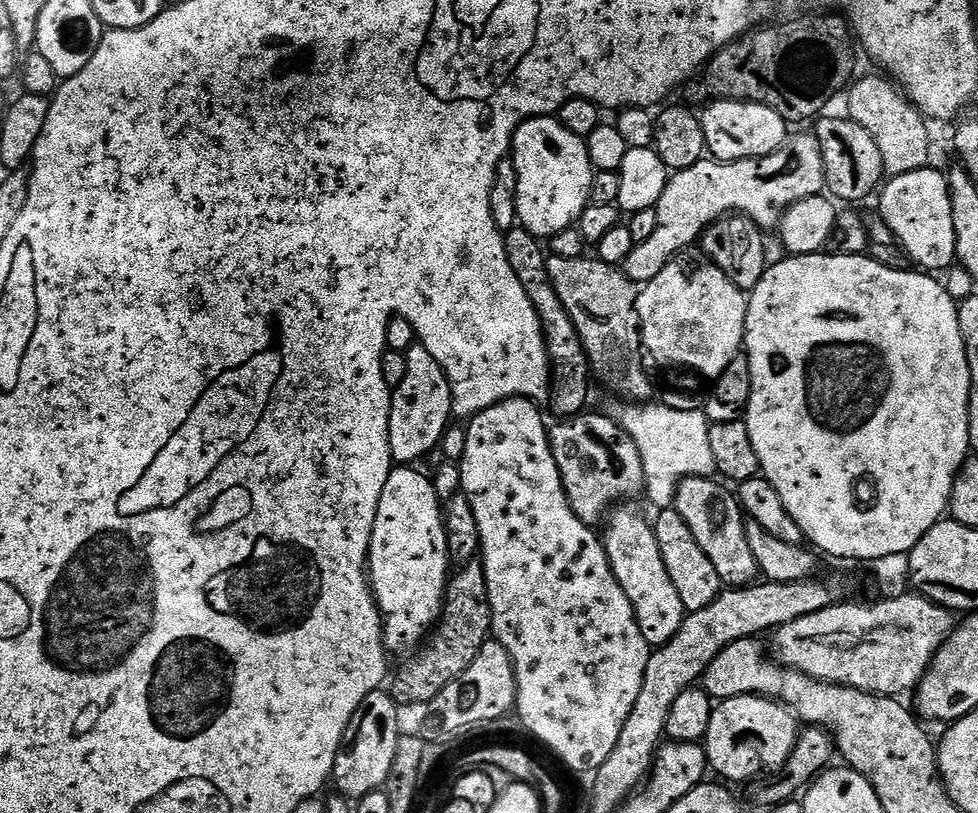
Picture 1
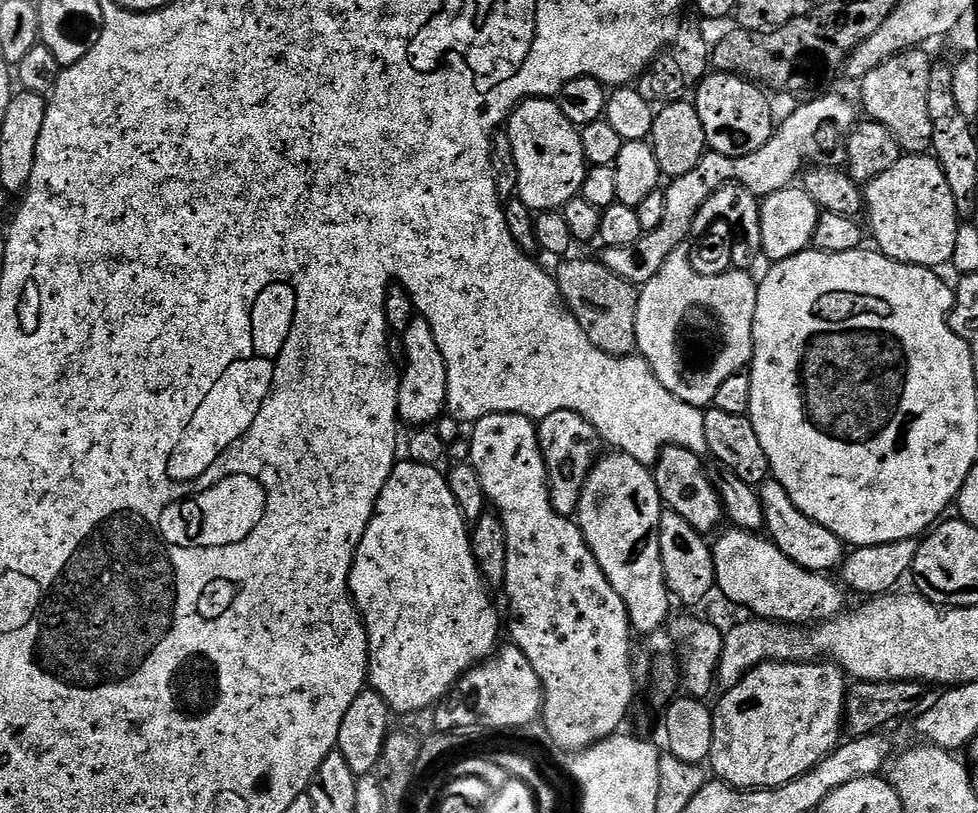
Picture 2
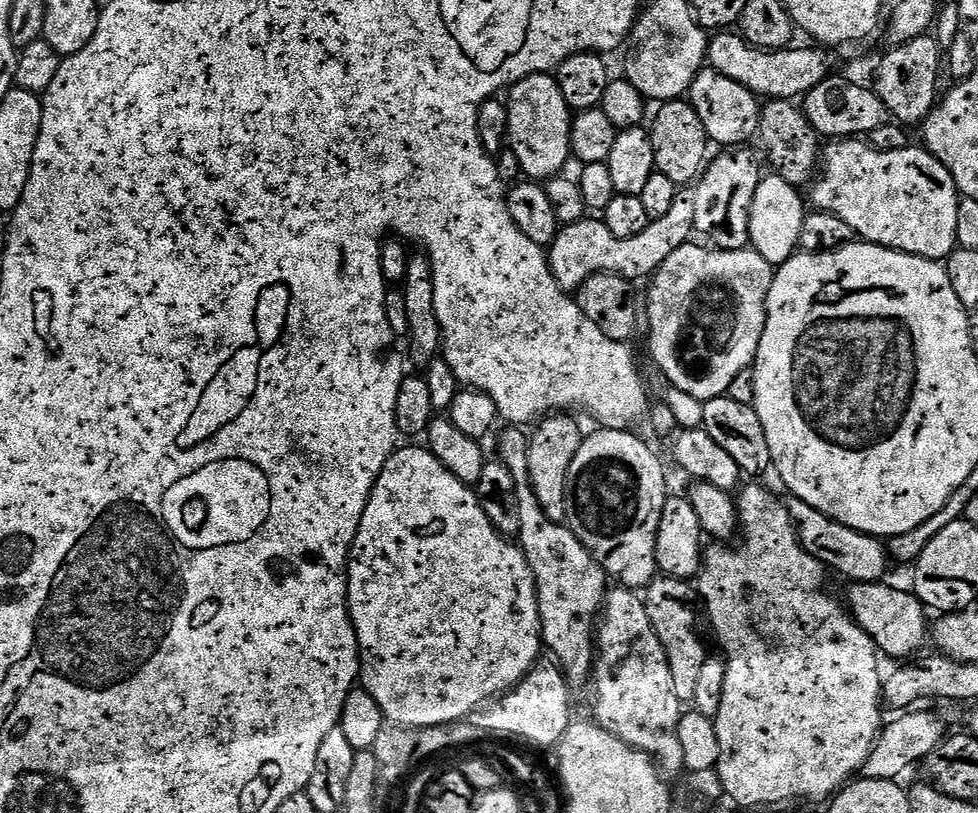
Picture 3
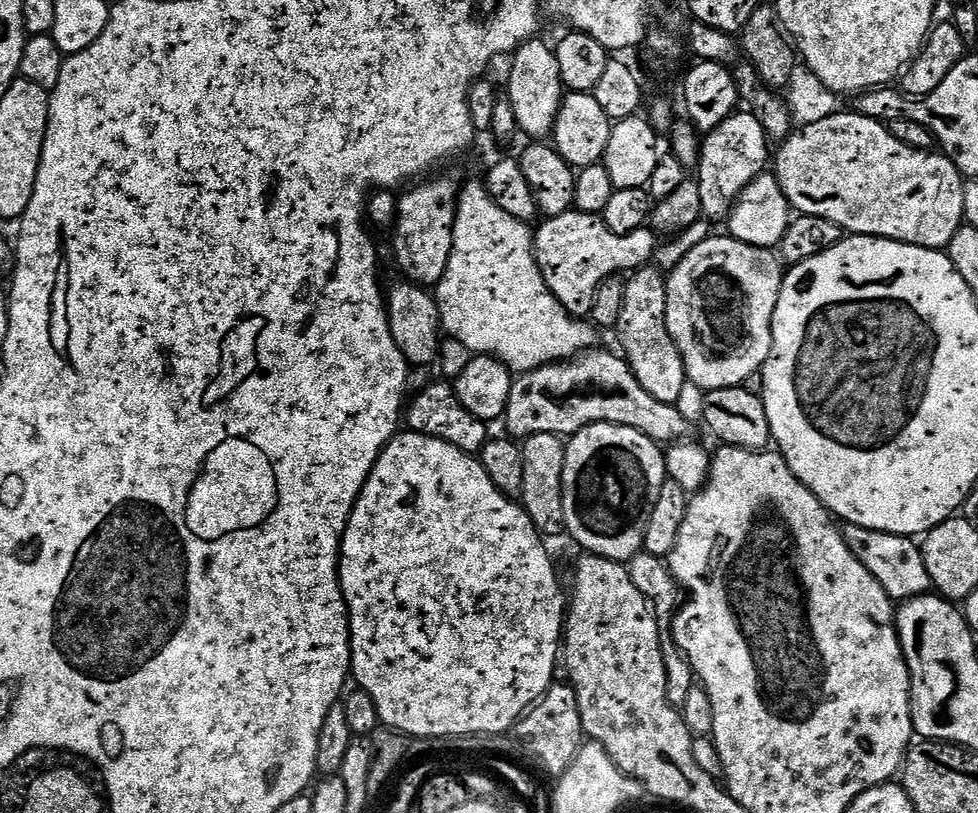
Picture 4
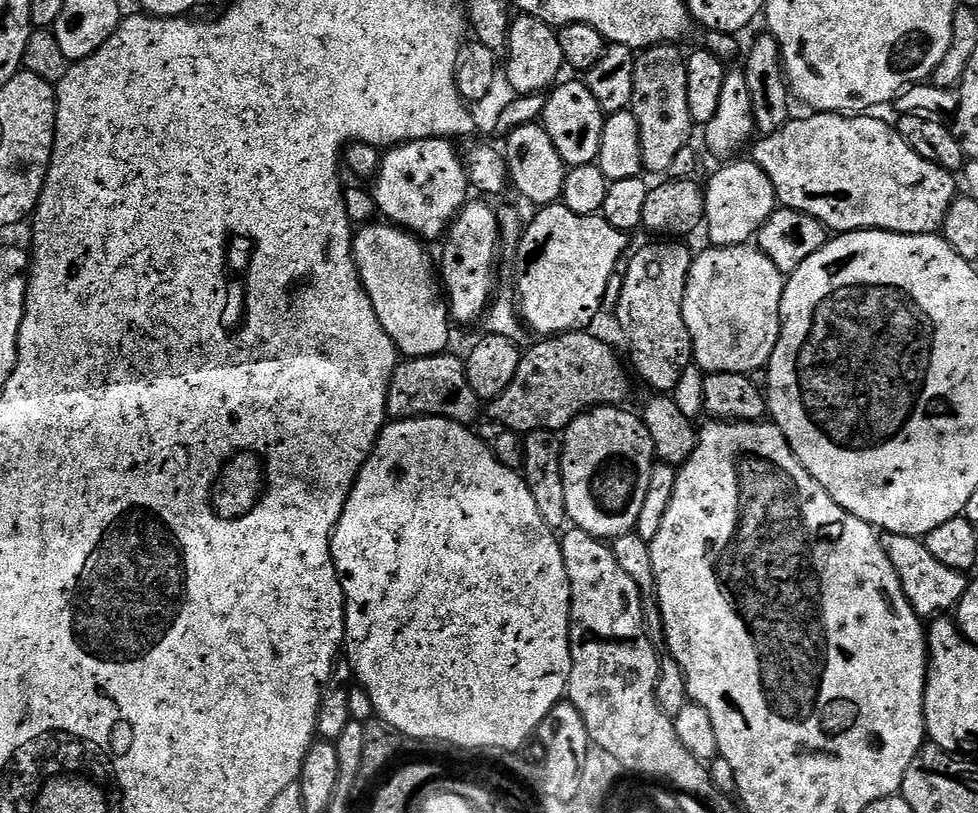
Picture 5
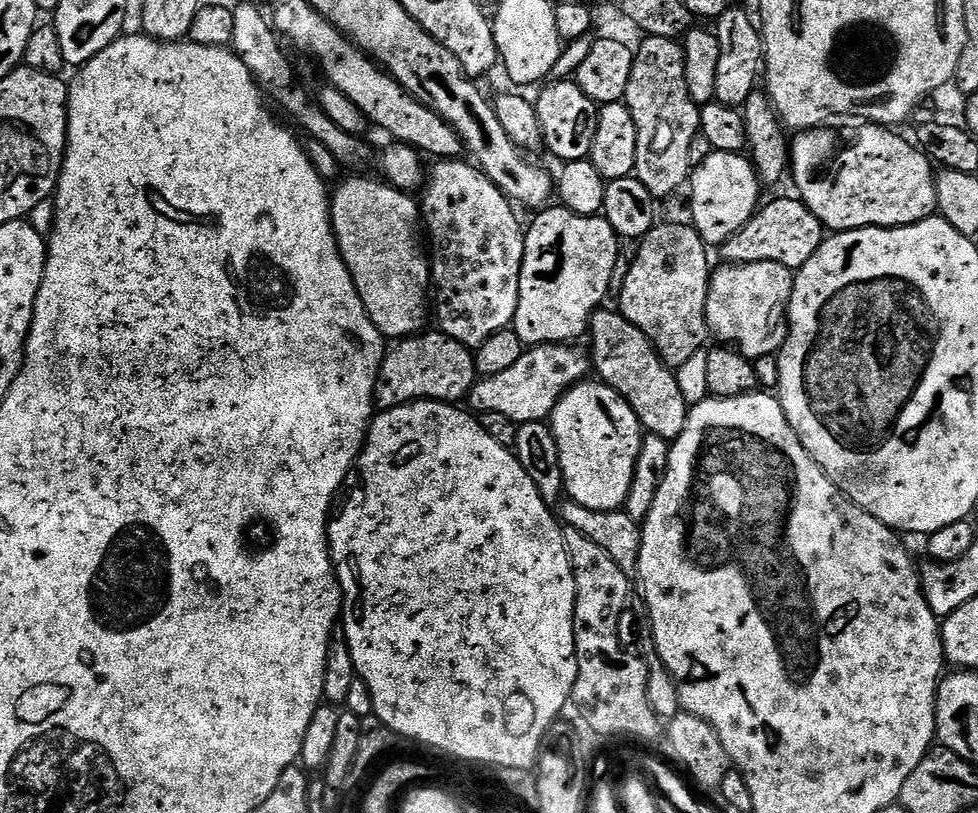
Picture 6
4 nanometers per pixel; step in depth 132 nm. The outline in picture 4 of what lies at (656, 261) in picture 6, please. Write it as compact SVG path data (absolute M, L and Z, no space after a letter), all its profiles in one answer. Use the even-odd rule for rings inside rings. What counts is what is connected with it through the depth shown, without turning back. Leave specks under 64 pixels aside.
M645 266L631 273L625 283L622 314L618 314L614 335L620 339L619 351L627 360L634 378L638 378L642 390L646 390L646 394L654 394L658 402L679 405L688 375L682 354L678 354L678 348L666 330L666 276L663 271L660 273L652 267Z

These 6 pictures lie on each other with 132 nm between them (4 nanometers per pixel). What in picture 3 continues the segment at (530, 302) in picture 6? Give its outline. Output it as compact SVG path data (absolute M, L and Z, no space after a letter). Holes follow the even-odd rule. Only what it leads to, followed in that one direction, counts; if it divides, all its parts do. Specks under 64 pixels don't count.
M693 187L679 189L678 200L674 206L670 206L670 211L662 214L662 218L649 220L646 230L642 230L642 234L637 234L634 238L614 238L614 234L606 230L604 221L600 218L585 218L573 224L563 225L546 252L554 278L565 292L572 294L582 286L582 282L586 282L586 278L595 276L597 272L610 272L614 276L623 276L633 282L639 282L643 276L655 276L662 262L666 262L666 258L670 258L674 250L689 243L693 237L696 197Z

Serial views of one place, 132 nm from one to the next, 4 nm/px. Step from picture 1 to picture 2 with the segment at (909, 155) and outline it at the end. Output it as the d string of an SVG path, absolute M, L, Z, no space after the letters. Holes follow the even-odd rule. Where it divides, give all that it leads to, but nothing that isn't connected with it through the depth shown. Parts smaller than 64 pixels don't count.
M909 50L907 52L900 52L897 56L891 56L888 60L882 62L882 66L878 66L874 70L870 70L870 74L866 74L864 79L859 81L858 88L860 88L860 100L859 103L862 105L864 103L864 108L868 113L866 113L867 119L875 120L876 123L886 126L886 130L890 130L890 134L894 134L894 138L898 143L900 143L901 149L908 154L924 154L931 149L932 146L932 127L930 126L930 109L926 107L926 94L930 91L930 74L932 73L933 61L928 60L928 56L924 50Z

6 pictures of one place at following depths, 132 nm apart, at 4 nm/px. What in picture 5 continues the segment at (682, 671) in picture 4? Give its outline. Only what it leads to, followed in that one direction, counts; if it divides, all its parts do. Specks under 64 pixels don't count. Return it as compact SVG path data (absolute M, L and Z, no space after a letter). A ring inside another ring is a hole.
M634 530L627 532L625 536L611 541L610 544L614 558L618 558L618 563L622 565L622 570L634 578L644 602L644 629L654 646L654 650L660 657L660 677L656 683L656 697L660 703L660 708L667 716L675 717L682 711L682 706L690 703L688 699L688 687L686 678L678 666L678 662L669 654L666 634L664 633L664 619L660 613L660 604L656 600L656 579L654 578L654 562L650 562L650 543L644 540Z

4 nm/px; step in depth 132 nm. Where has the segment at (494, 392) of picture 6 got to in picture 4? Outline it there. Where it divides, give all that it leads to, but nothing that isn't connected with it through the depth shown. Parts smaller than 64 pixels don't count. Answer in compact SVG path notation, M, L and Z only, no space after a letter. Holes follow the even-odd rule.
M589 350L581 355L572 357L567 362L559 364L547 364L533 372L517 375L512 381L509 404L505 408L502 424L508 427L507 435L512 438L527 438L534 434L549 432L561 438L571 438L578 430L582 430L587 424L617 424L618 426L630 426L646 438L657 442L680 442L688 436L694 428L693 421L688 420L680 413L679 407L666 402L658 402L654 394L646 394L634 378L627 360L623 355L612 352L600 352L601 350Z

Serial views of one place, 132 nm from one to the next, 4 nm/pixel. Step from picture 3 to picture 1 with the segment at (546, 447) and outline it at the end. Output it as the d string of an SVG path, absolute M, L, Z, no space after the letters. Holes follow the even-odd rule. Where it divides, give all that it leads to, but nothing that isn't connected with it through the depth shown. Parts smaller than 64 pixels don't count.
M577 414L556 422L560 424L553 423L548 441L574 514L584 524L596 526L621 502L632 502L635 496L643 497L646 489L638 446L634 446L632 439L611 415L588 415Z

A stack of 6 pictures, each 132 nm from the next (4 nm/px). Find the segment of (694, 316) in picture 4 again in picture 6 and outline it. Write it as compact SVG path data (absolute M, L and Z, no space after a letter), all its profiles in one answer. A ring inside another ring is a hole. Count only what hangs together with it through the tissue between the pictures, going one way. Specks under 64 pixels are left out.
M778 262L728 264L711 273L706 298L709 333L721 345L731 346L747 360L776 356L788 336L788 303L792 297L793 269Z

